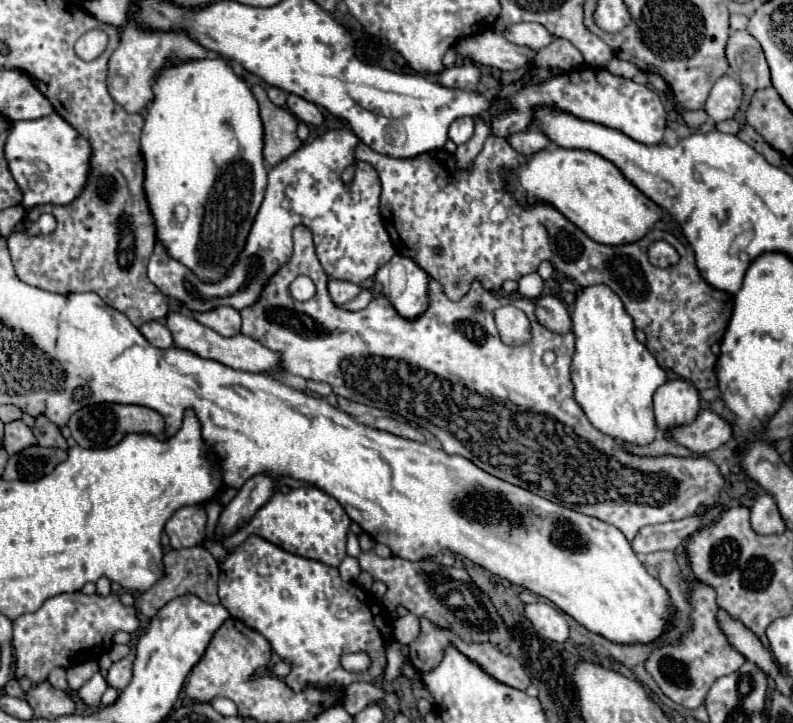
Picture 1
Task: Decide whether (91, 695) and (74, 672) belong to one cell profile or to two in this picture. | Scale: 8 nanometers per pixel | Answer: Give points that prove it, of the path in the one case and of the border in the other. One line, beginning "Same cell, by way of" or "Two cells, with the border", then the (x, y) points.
Two cells, with the border (76, 693), (79, 692), (80, 687), (82, 687), (82, 685), (84, 685), (86, 681), (89, 681), (97, 672), (100, 671)

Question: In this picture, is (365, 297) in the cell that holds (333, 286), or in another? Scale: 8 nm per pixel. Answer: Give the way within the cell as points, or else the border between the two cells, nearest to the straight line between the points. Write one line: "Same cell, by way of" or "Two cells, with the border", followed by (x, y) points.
Two cells, with the border (342, 306), (344, 305), (344, 303), (349, 303), (350, 301), (353, 301), (361, 293), (361, 288), (363, 286)

